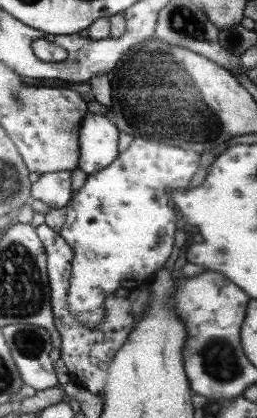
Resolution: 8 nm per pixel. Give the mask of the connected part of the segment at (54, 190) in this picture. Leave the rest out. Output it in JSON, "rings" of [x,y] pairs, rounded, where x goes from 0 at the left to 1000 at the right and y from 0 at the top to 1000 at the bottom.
{"rings":[[[214,409],[160,416],[121,447],[121,471],[187,490],[195,500],[261,495],[292,457],[276,455],[284,409]]]}

